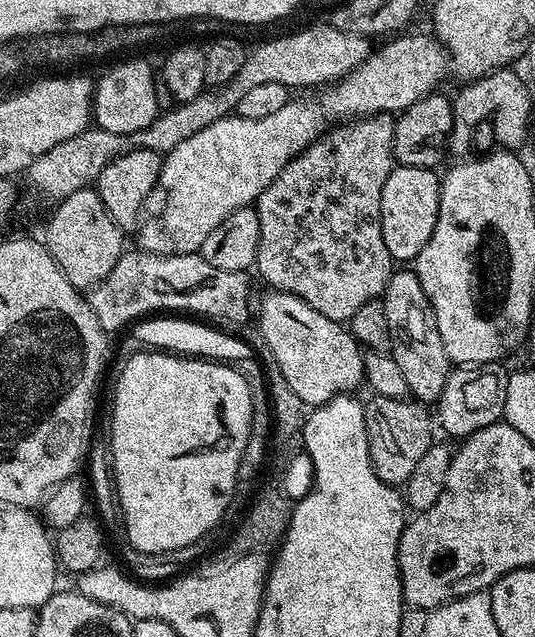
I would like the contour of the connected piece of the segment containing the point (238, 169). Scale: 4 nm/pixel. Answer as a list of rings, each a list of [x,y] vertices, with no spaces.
[[[400,34],[398,37],[391,37],[386,40],[387,43],[383,48],[376,50],[366,62],[362,63],[357,69],[353,69],[344,77],[338,80],[334,85],[323,85],[318,89],[312,90],[304,99],[288,98],[285,105],[281,105],[281,109],[277,109],[277,113],[271,114],[270,117],[257,117],[256,119],[246,119],[243,115],[232,113],[226,115],[221,121],[213,121],[213,125],[209,125],[205,129],[201,129],[201,133],[193,133],[193,137],[189,137],[186,141],[181,141],[181,145],[177,145],[177,149],[166,152],[163,159],[163,168],[159,171],[159,180],[157,185],[149,193],[147,203],[143,206],[143,215],[159,215],[156,219],[151,219],[142,224],[138,228],[139,234],[138,246],[144,251],[149,251],[157,255],[194,255],[202,248],[205,237],[209,237],[209,233],[213,233],[213,229],[217,229],[217,225],[221,225],[221,221],[225,221],[225,217],[229,217],[229,213],[233,213],[242,207],[250,207],[261,197],[261,193],[265,193],[265,189],[269,189],[269,185],[273,185],[273,181],[281,173],[281,169],[285,169],[285,165],[289,165],[289,161],[293,161],[301,155],[310,143],[315,142],[320,135],[331,130],[336,125],[342,125],[353,119],[365,119],[368,115],[386,115],[388,113],[398,113],[409,109],[409,105],[413,105],[417,101],[421,101],[426,95],[432,94],[436,90],[435,87],[446,76],[449,71],[449,60],[446,50],[439,43],[439,40],[427,35],[407,35]]]

